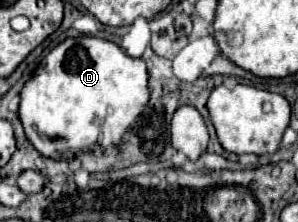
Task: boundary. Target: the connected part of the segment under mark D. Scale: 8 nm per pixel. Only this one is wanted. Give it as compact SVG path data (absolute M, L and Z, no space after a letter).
M77 37L59 43L21 91L19 119L31 145L49 159L73 159L87 151L119 145L149 103L149 73L143 59L129 57L119 45Z

